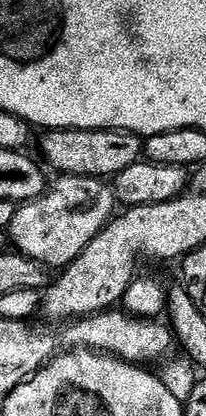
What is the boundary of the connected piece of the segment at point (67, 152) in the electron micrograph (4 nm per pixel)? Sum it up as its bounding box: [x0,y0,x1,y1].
[42,130,144,180]

